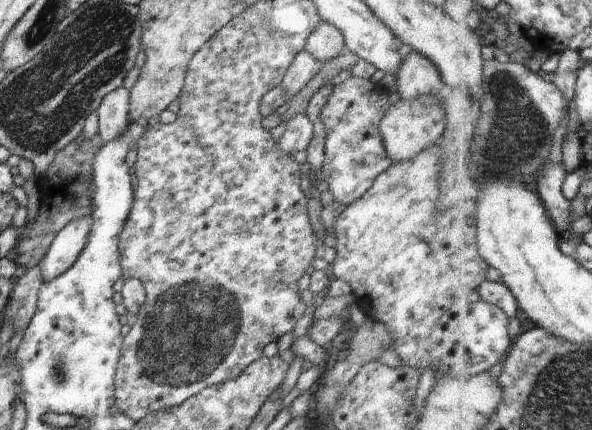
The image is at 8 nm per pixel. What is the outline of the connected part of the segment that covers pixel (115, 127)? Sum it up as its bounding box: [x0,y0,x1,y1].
[97,87,130,144]

